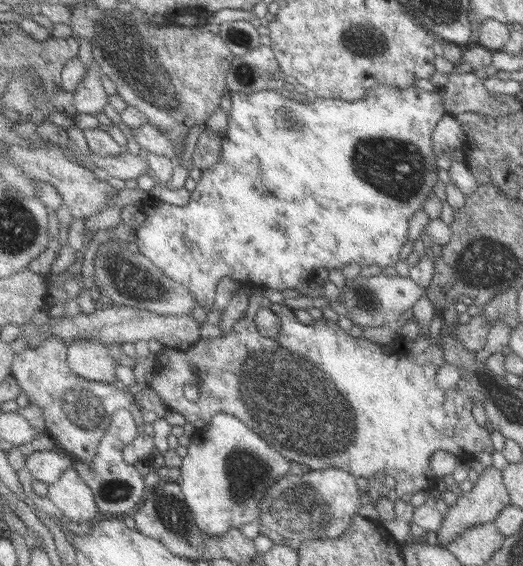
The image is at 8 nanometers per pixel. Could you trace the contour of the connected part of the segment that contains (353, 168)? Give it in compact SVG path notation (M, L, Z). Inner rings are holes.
M382 84L376 91L366 92L364 98L353 102L317 96L308 104L303 105L300 101L285 98L276 90L260 90L252 93L233 92L231 94L232 106L227 118L228 131L225 138L222 139L222 151L216 163L202 171L186 206L175 206L153 198L146 199L146 203L142 205L146 219L140 228L135 230L139 252L151 259L164 275L185 285L211 318L217 287L219 281L224 277L232 277L236 281L251 281L280 292L284 289L296 289L302 281L308 282L314 279L316 269L320 268L328 271L334 268L342 269L345 265L350 265L355 261L362 270L369 265L378 265L384 269L398 263L402 255L400 251L408 243L408 221L412 219L416 211L422 209L422 203L430 199L428 195L436 181L434 177L436 157L432 157L430 138L432 128L442 114L446 114L442 95L436 91L424 91L416 86L392 88L386 84ZM186 239L191 242L189 247L186 245Z

